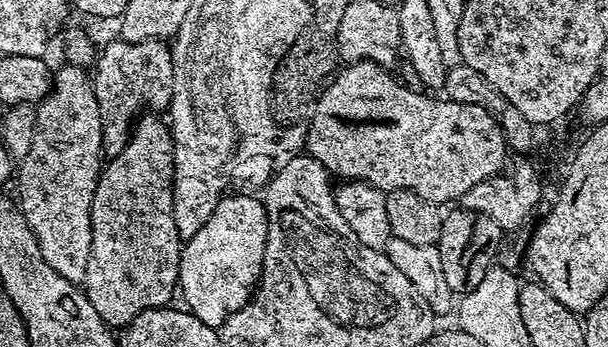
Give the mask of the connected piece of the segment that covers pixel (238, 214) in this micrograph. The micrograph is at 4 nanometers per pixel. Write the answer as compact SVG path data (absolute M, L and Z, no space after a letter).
M228 193L213 209L213 217L182 244L179 257L179 285L186 310L205 325L220 328L233 313L243 308L263 273L267 244L267 214L262 202L251 193Z

